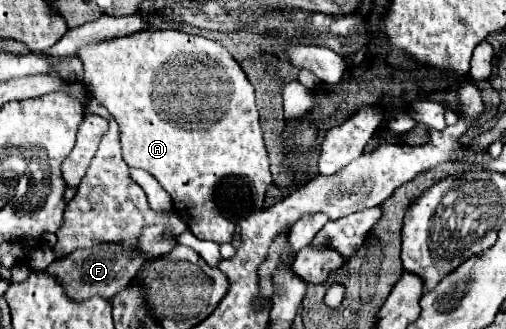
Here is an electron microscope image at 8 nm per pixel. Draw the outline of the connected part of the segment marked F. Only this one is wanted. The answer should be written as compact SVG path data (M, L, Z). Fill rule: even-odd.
M98 244L88 250L76 250L62 260L54 260L46 268L46 272L62 280L62 288L66 288L66 296L70 296L70 300L86 300L96 294L102 296L104 300L110 300L116 292L120 292L130 284L130 280L136 276L142 264L144 264L142 256L138 254L126 256L120 244Z

